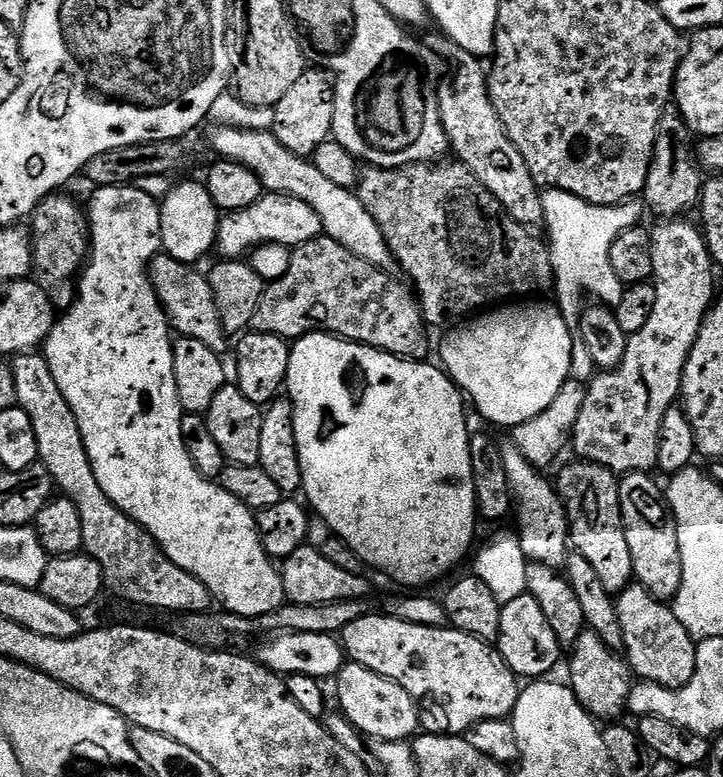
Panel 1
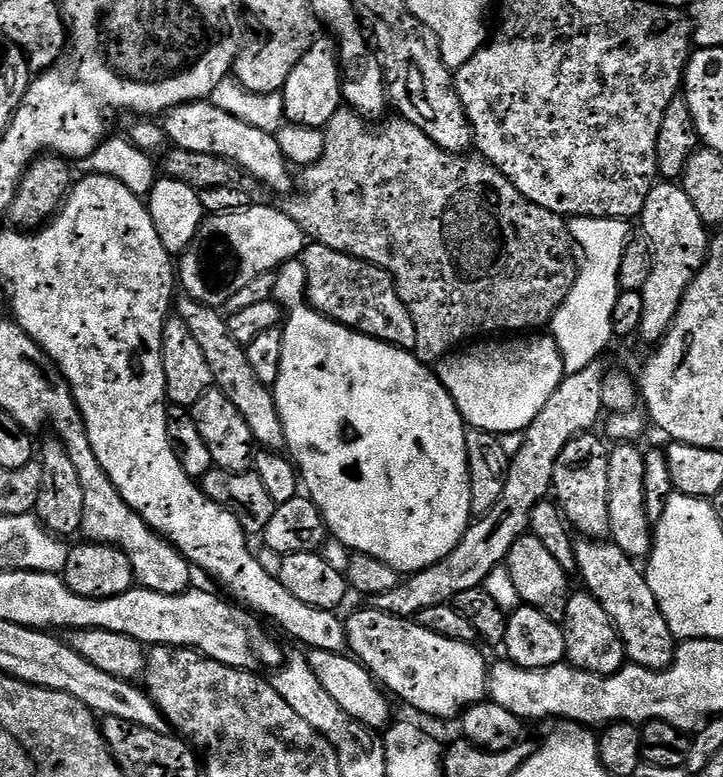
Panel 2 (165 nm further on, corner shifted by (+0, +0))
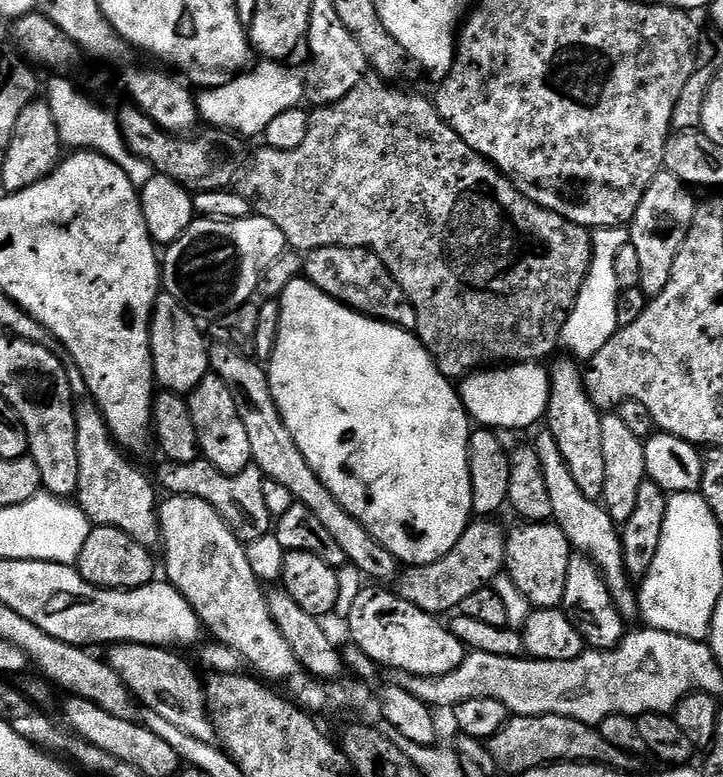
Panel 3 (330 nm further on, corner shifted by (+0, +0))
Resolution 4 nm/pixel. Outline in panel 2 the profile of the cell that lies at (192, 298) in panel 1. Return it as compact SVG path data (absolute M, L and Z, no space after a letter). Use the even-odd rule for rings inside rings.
M203 303L192 304L185 312L183 319L188 321L194 339L202 346L202 355L210 365L212 383L226 394L238 406L238 410L246 418L246 426L250 426L250 434L254 434L257 445L264 450L280 450L285 447L284 427L282 418L276 409L276 397L273 389L267 384L258 382L258 377L250 367L250 358L245 345L234 342L230 336L228 322L217 309L205 306Z

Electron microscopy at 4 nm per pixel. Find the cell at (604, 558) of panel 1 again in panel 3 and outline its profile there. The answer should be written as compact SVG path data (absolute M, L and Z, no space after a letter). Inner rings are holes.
M564 354L561 360L553 359L548 374L548 410L546 413L546 431L558 442L566 466L570 466L570 475L575 484L586 494L586 498L599 501L606 486L606 462L602 459L602 415L601 409L594 406L590 394L584 385L584 368L581 361Z

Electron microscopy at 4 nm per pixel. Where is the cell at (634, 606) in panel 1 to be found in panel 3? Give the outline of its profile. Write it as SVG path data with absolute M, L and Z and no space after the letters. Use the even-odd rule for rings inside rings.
M541 431L541 436L534 441L538 459L542 462L542 474L546 478L546 491L550 493L551 523L556 524L562 534L579 555L589 556L604 576L606 586L610 590L610 598L614 598L614 606L618 606L618 614L622 614L625 622L635 621L640 614L640 597L637 585L628 576L626 562L622 562L622 542L618 525L610 518L610 514L597 501L586 498L581 488L570 475L570 466L566 466L566 458L562 458L562 450L558 450L558 442L548 431Z

